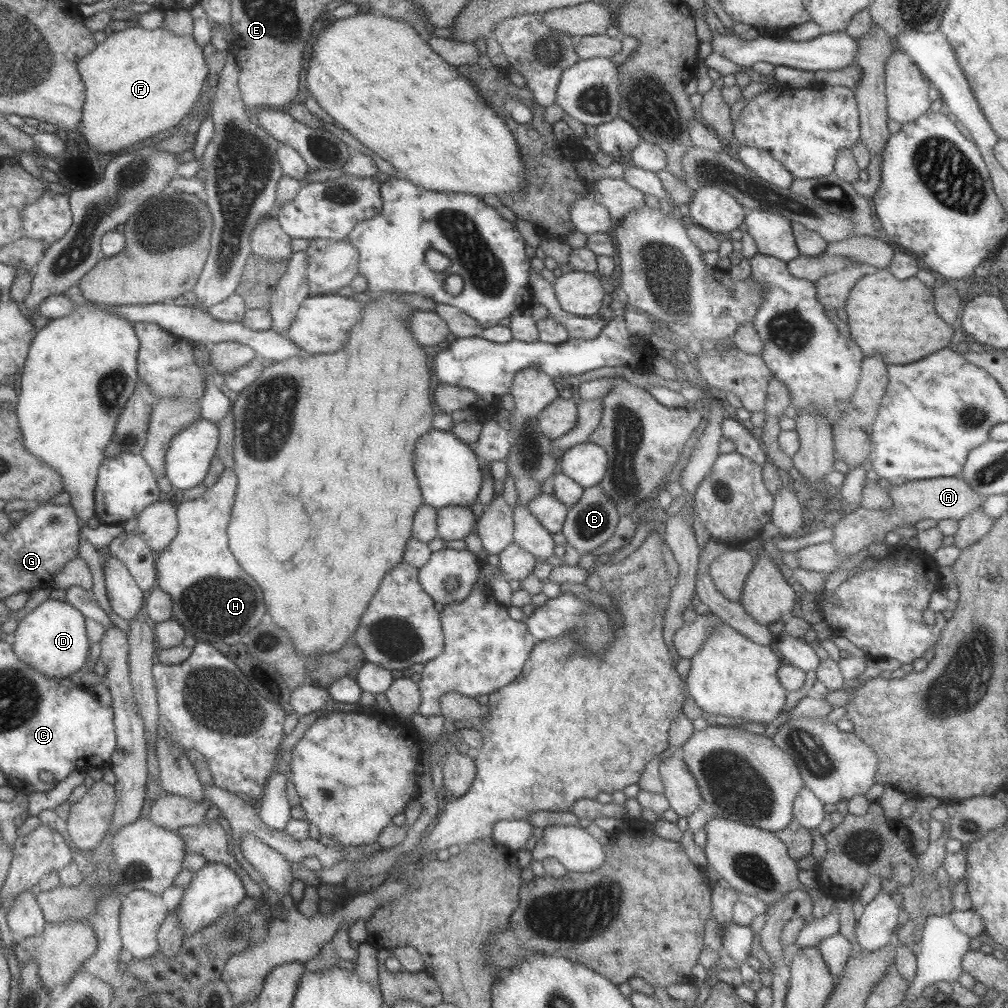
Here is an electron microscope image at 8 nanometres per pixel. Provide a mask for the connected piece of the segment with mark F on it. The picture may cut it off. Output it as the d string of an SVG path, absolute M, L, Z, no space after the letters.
M141 26L138 27L129 27L122 31L108 31L105 41L96 45L96 48L80 59L80 62L77 64L78 74L85 84L85 101L83 107L83 114L81 118L80 135L84 137L84 140L92 148L96 148L98 152L120 152L122 149L129 147L131 148L134 144L142 142L144 139L152 138L153 136L168 130L176 128L182 120L186 119L186 116L190 116L194 103L197 100L202 100L206 85L208 84L208 76L210 75L208 65L204 60L204 54L202 53L203 49L199 48L198 43L194 40L193 36L176 36L172 34L169 30L164 30L162 27L158 27L154 30L144 29Z

